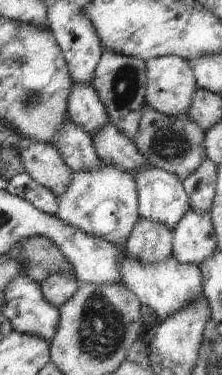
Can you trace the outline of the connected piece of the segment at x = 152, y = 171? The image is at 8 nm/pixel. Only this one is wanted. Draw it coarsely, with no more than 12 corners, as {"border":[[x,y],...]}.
{"border":[[149,166],[135,178],[139,213],[170,230],[189,211],[183,181]]}

